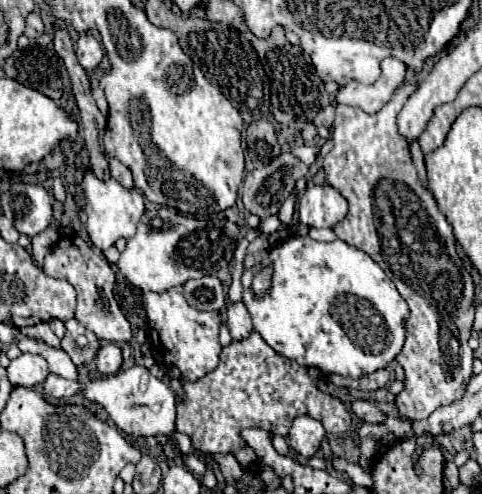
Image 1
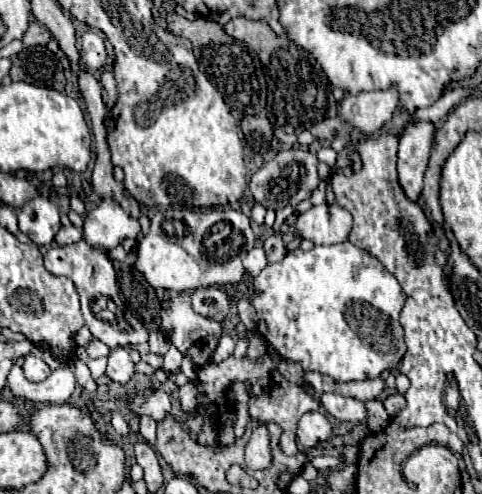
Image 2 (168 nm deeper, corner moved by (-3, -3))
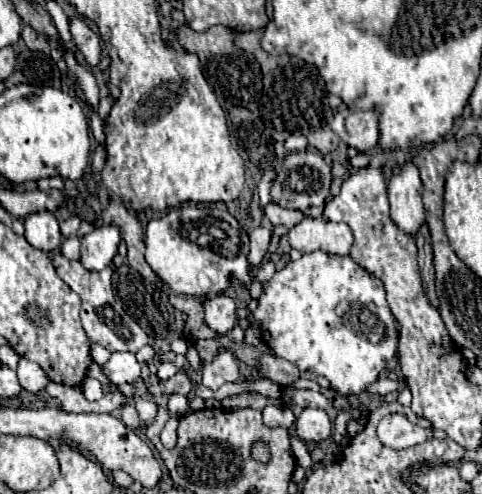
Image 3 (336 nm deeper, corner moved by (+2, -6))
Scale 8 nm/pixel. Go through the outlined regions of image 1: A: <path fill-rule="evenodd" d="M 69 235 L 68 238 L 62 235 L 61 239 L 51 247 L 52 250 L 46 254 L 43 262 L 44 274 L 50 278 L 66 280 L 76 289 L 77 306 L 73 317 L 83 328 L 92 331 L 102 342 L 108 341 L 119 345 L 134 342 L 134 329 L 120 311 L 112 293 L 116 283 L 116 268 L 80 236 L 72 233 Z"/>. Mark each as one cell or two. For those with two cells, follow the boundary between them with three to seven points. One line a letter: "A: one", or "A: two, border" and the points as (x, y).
A: one

